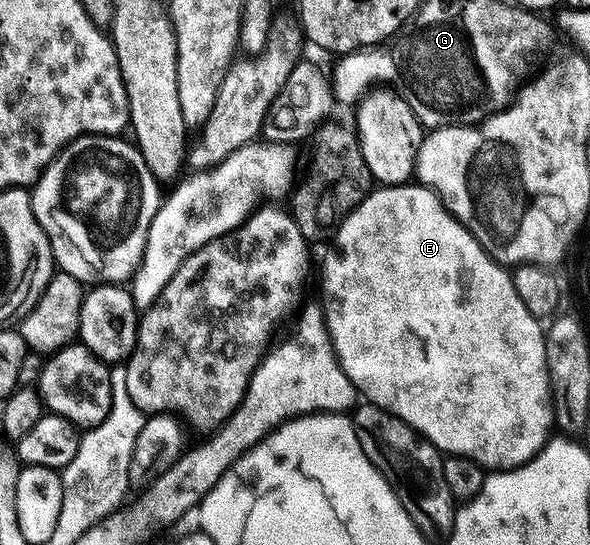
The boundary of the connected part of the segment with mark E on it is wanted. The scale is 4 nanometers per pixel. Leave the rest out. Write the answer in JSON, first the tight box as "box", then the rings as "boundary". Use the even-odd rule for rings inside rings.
{"box":[323,183,555,471],"boundary":[[[402,183],[374,188],[373,192],[367,195],[367,199],[363,199],[363,203],[359,207],[355,207],[351,211],[351,215],[347,215],[347,219],[341,221],[341,224],[335,230],[335,236],[337,236],[337,253],[331,254],[325,261],[326,303],[323,320],[326,329],[329,331],[329,340],[333,342],[333,351],[337,354],[337,362],[340,363],[341,370],[347,375],[347,379],[351,379],[351,383],[357,388],[358,394],[368,404],[377,405],[380,409],[387,409],[399,419],[403,419],[403,423],[407,423],[415,432],[420,433],[421,436],[429,440],[432,445],[441,450],[442,454],[452,455],[454,457],[466,457],[489,471],[508,471],[510,469],[516,469],[517,466],[525,464],[526,461],[533,460],[533,456],[545,446],[546,441],[550,440],[551,432],[549,433],[549,428],[552,430],[555,425],[555,418],[553,416],[553,391],[549,384],[549,364],[547,363],[547,355],[545,354],[545,333],[543,332],[542,322],[538,318],[533,317],[531,311],[527,311],[527,307],[523,307],[523,299],[519,299],[519,295],[515,291],[510,270],[498,265],[490,257],[489,252],[449,214],[448,209],[438,199],[436,193],[432,189],[425,188],[420,183]]]}

